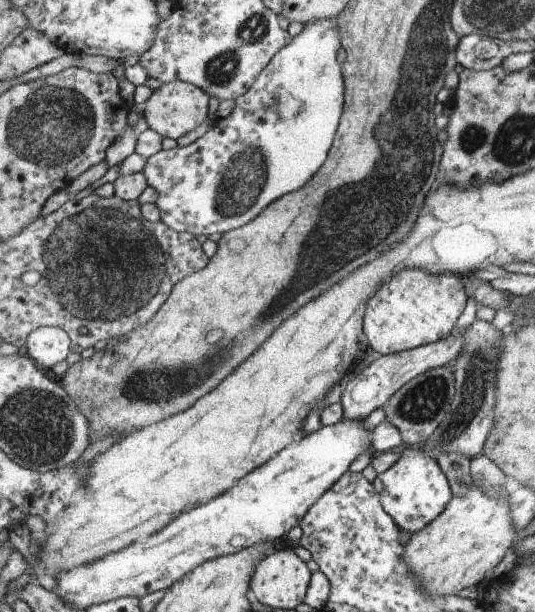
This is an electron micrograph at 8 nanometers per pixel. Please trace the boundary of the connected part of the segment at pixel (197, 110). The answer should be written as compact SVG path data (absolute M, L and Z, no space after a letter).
M179 78L160 85L144 102L144 106L143 116L148 128L161 134L163 138L180 138L202 126L210 116L210 97L199 86Z

